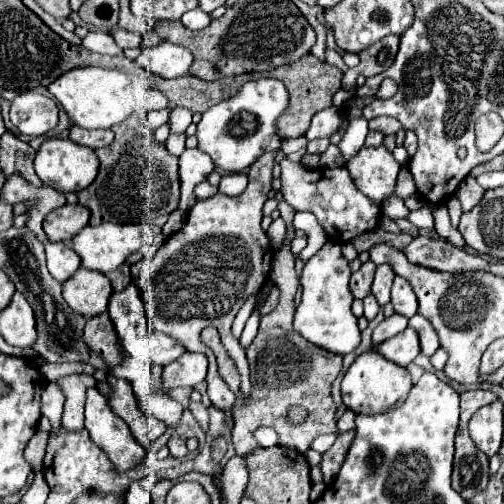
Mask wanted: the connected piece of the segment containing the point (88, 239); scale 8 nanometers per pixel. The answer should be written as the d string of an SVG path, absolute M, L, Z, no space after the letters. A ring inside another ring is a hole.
M105 222L99 226L85 226L73 240L71 240L71 248L77 252L77 256L81 258L81 268L87 270L95 270L95 272L111 272L117 270L129 254L137 252L141 246L149 244L155 236L155 228L149 224L113 224L113 222Z

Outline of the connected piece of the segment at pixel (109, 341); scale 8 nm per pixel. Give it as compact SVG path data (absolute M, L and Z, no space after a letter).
M107 312L87 320L83 342L91 352L101 356L109 366L113 364L117 366L121 362L119 348L117 348L117 332Z

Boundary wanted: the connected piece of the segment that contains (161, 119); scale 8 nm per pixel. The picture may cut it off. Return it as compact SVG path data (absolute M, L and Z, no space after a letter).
M165 108L165 110L155 110L155 112L147 112L147 122L151 124L153 130L157 130L161 124L165 124L171 116L171 108Z

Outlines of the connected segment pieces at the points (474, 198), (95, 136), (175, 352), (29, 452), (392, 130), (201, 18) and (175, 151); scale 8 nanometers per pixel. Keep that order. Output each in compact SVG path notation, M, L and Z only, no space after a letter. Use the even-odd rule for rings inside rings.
M467 176L467 178L459 184L455 196L461 200L463 212L467 212L467 210L471 210L471 208L481 200L483 192L485 192L485 190L475 182L475 178L473 178L473 176Z
M71 126L69 130L69 138L81 146L89 146L89 148L101 148L113 142L113 132L111 130L85 130L79 126Z
M150 331L147 335L145 339L121 340L119 338L123 358L129 356L129 358L135 358L137 362L151 362L151 367L153 364L164 367L185 352L166 334Z
M37 432L29 440L29 444L25 448L25 460L33 466L35 472L43 470L43 458L45 458L45 450L47 450L45 448L47 446L47 438L49 438L49 432Z
M389 116L373 118L373 120L369 122L369 130L379 130L379 132L383 132L385 136L389 136L389 134L397 134L399 128L401 128L401 124L399 124L395 118L389 118Z
M189 10L189 12L185 12L183 14L183 18L181 18L181 22L183 22L183 26L187 26L189 30L203 30L203 28L207 28L209 24L211 24L211 16L207 14L207 12L201 12L201 10Z
M175 134L175 136L169 136L167 142L165 142L167 150L173 154L173 156L179 156L183 150L185 150L185 134Z

